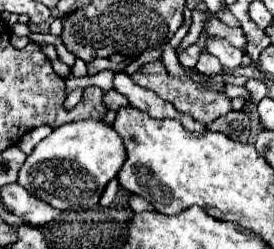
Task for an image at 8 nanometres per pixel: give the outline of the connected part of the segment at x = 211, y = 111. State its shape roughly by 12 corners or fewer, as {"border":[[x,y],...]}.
{"border":[[161,60],[131,80],[209,126],[231,110],[225,94],[175,80]]}

